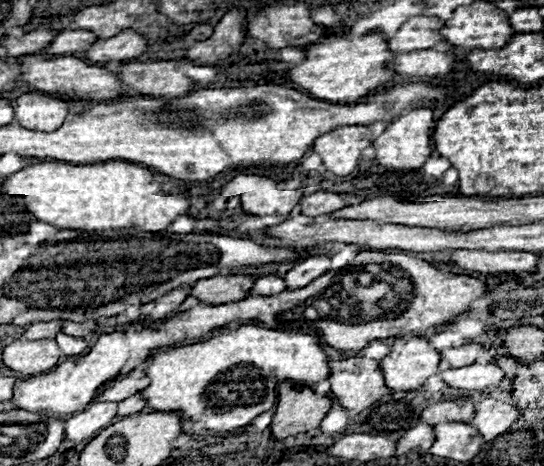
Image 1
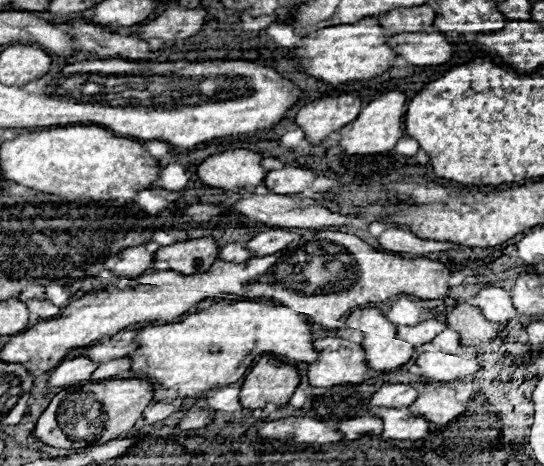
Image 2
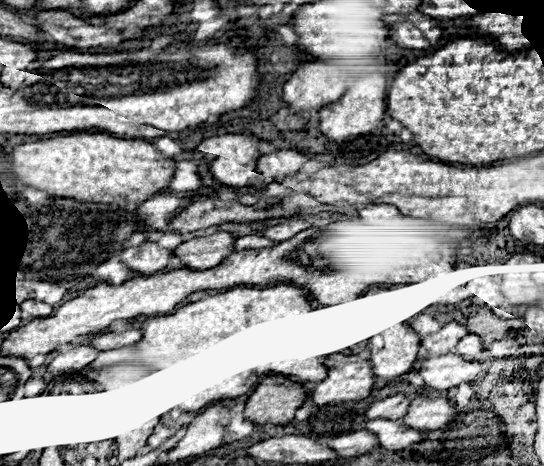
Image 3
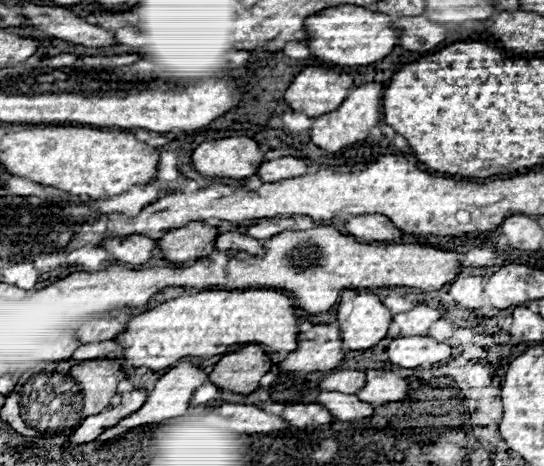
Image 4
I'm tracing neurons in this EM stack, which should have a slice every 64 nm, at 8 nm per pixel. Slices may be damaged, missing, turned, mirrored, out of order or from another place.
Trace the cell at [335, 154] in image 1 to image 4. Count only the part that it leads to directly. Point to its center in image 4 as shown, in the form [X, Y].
[318, 91]

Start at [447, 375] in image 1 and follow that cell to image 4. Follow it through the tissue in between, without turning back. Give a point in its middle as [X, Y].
[407, 352]

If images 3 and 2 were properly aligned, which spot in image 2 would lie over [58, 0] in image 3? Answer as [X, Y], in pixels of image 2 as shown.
[78, 5]

